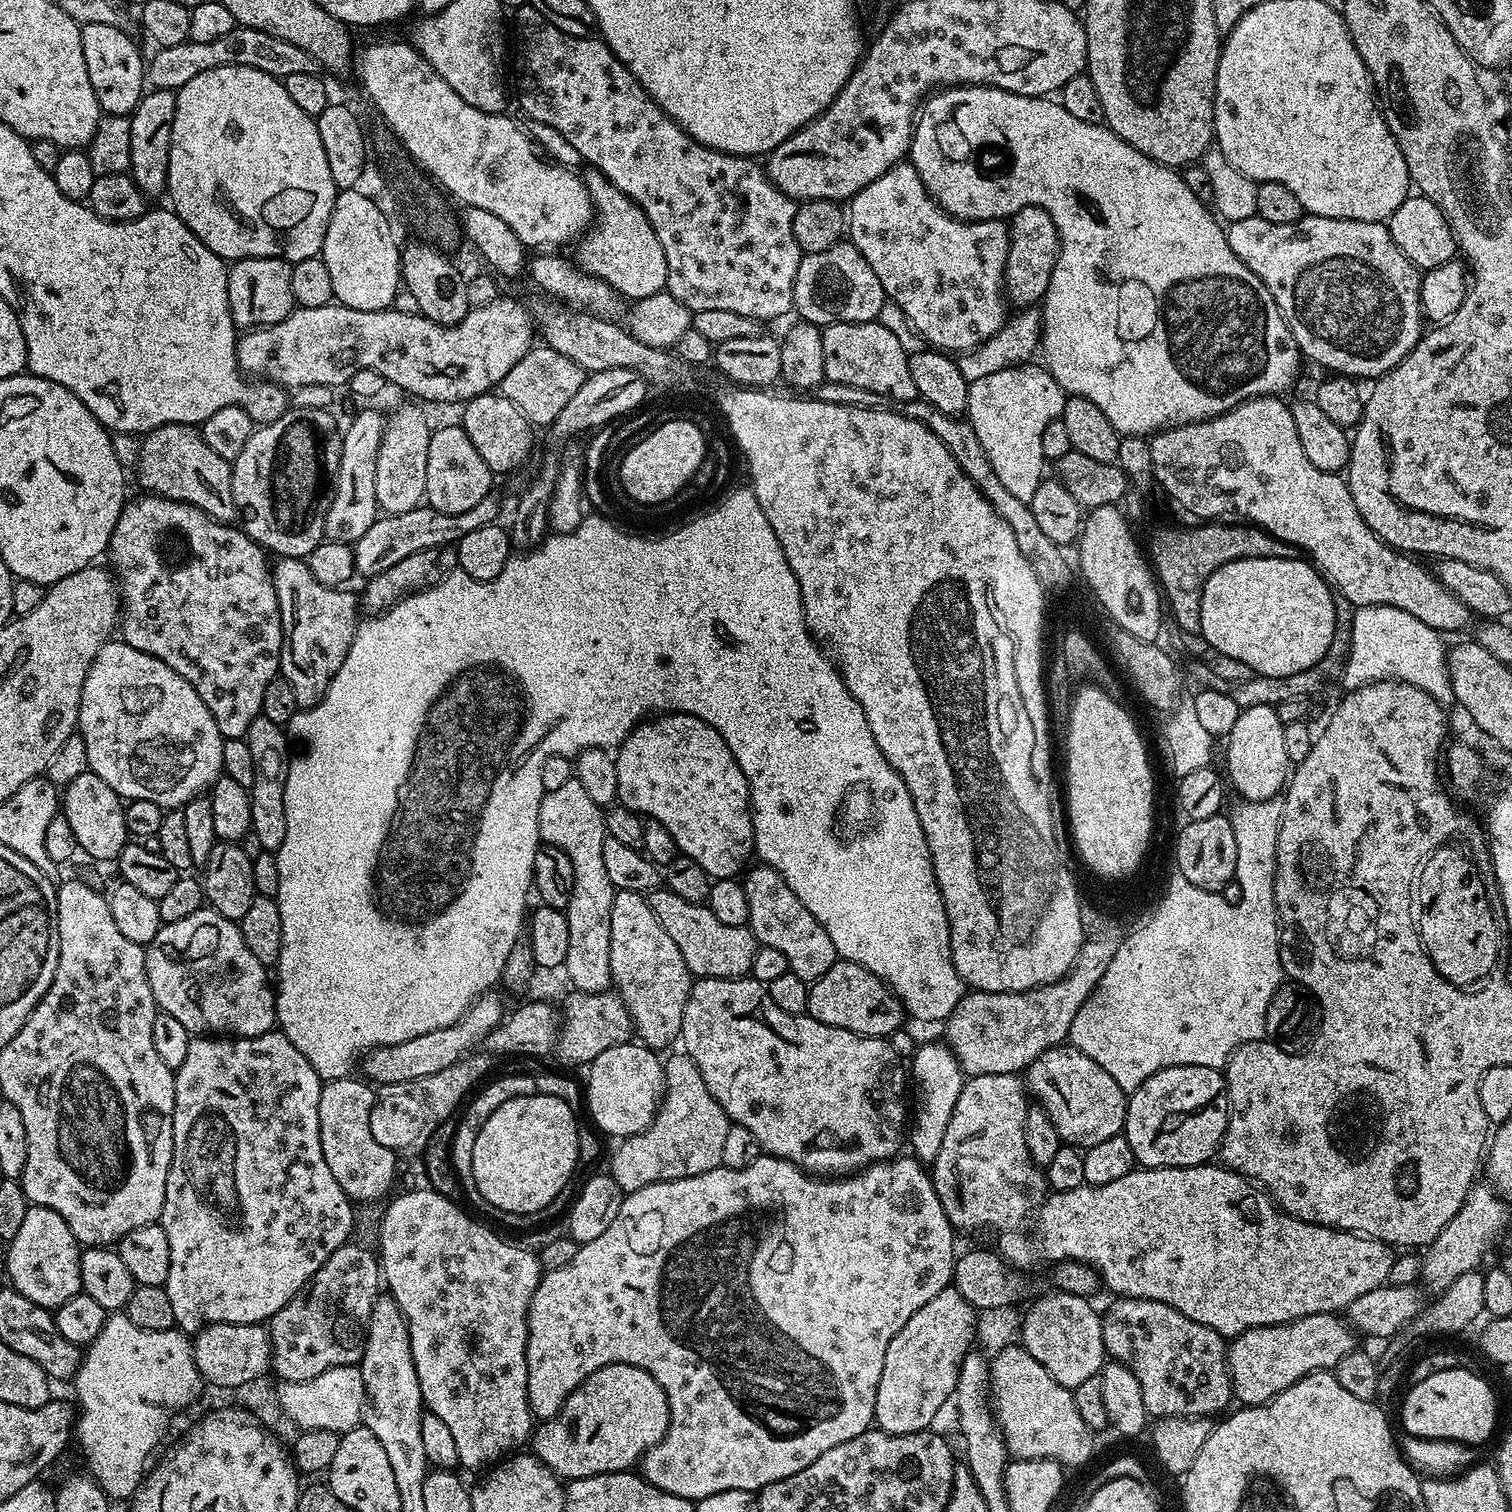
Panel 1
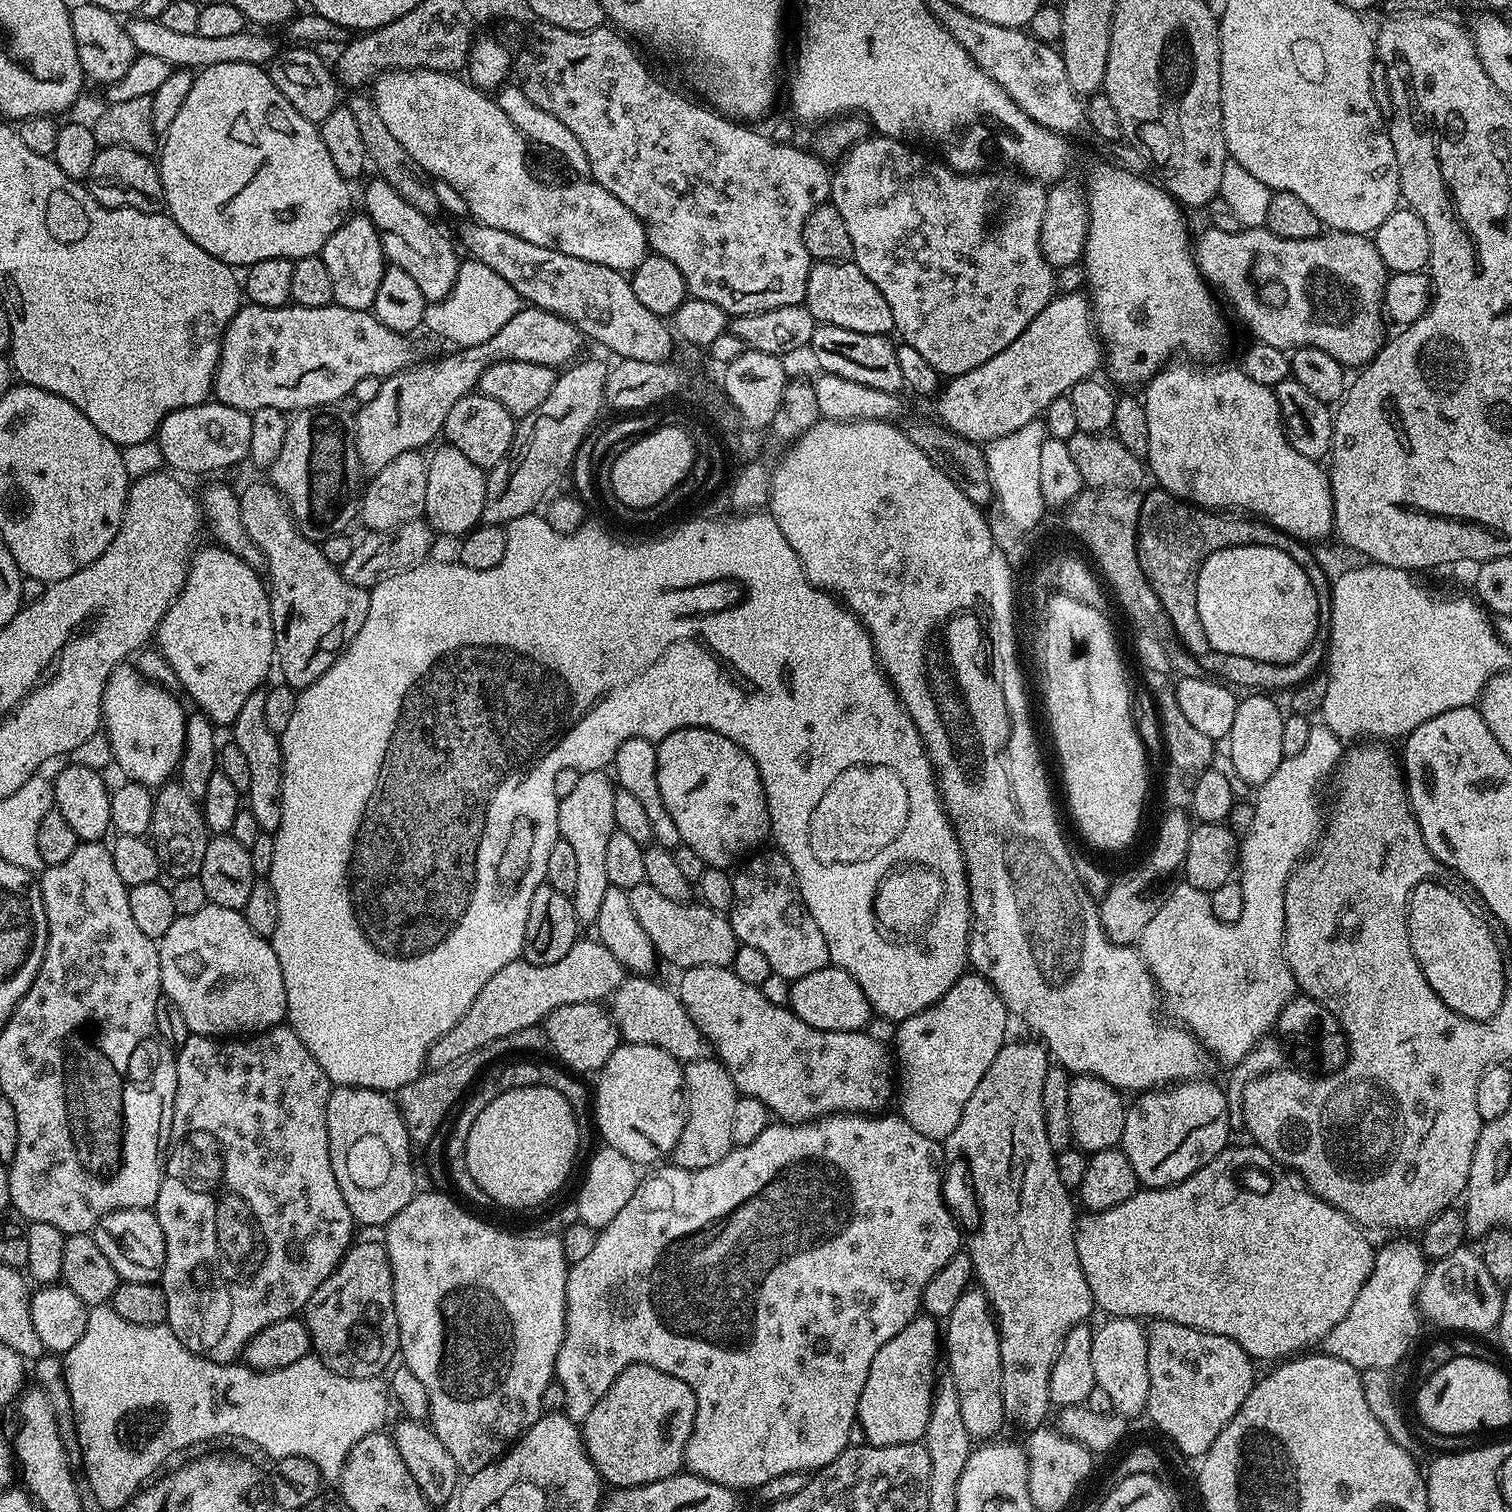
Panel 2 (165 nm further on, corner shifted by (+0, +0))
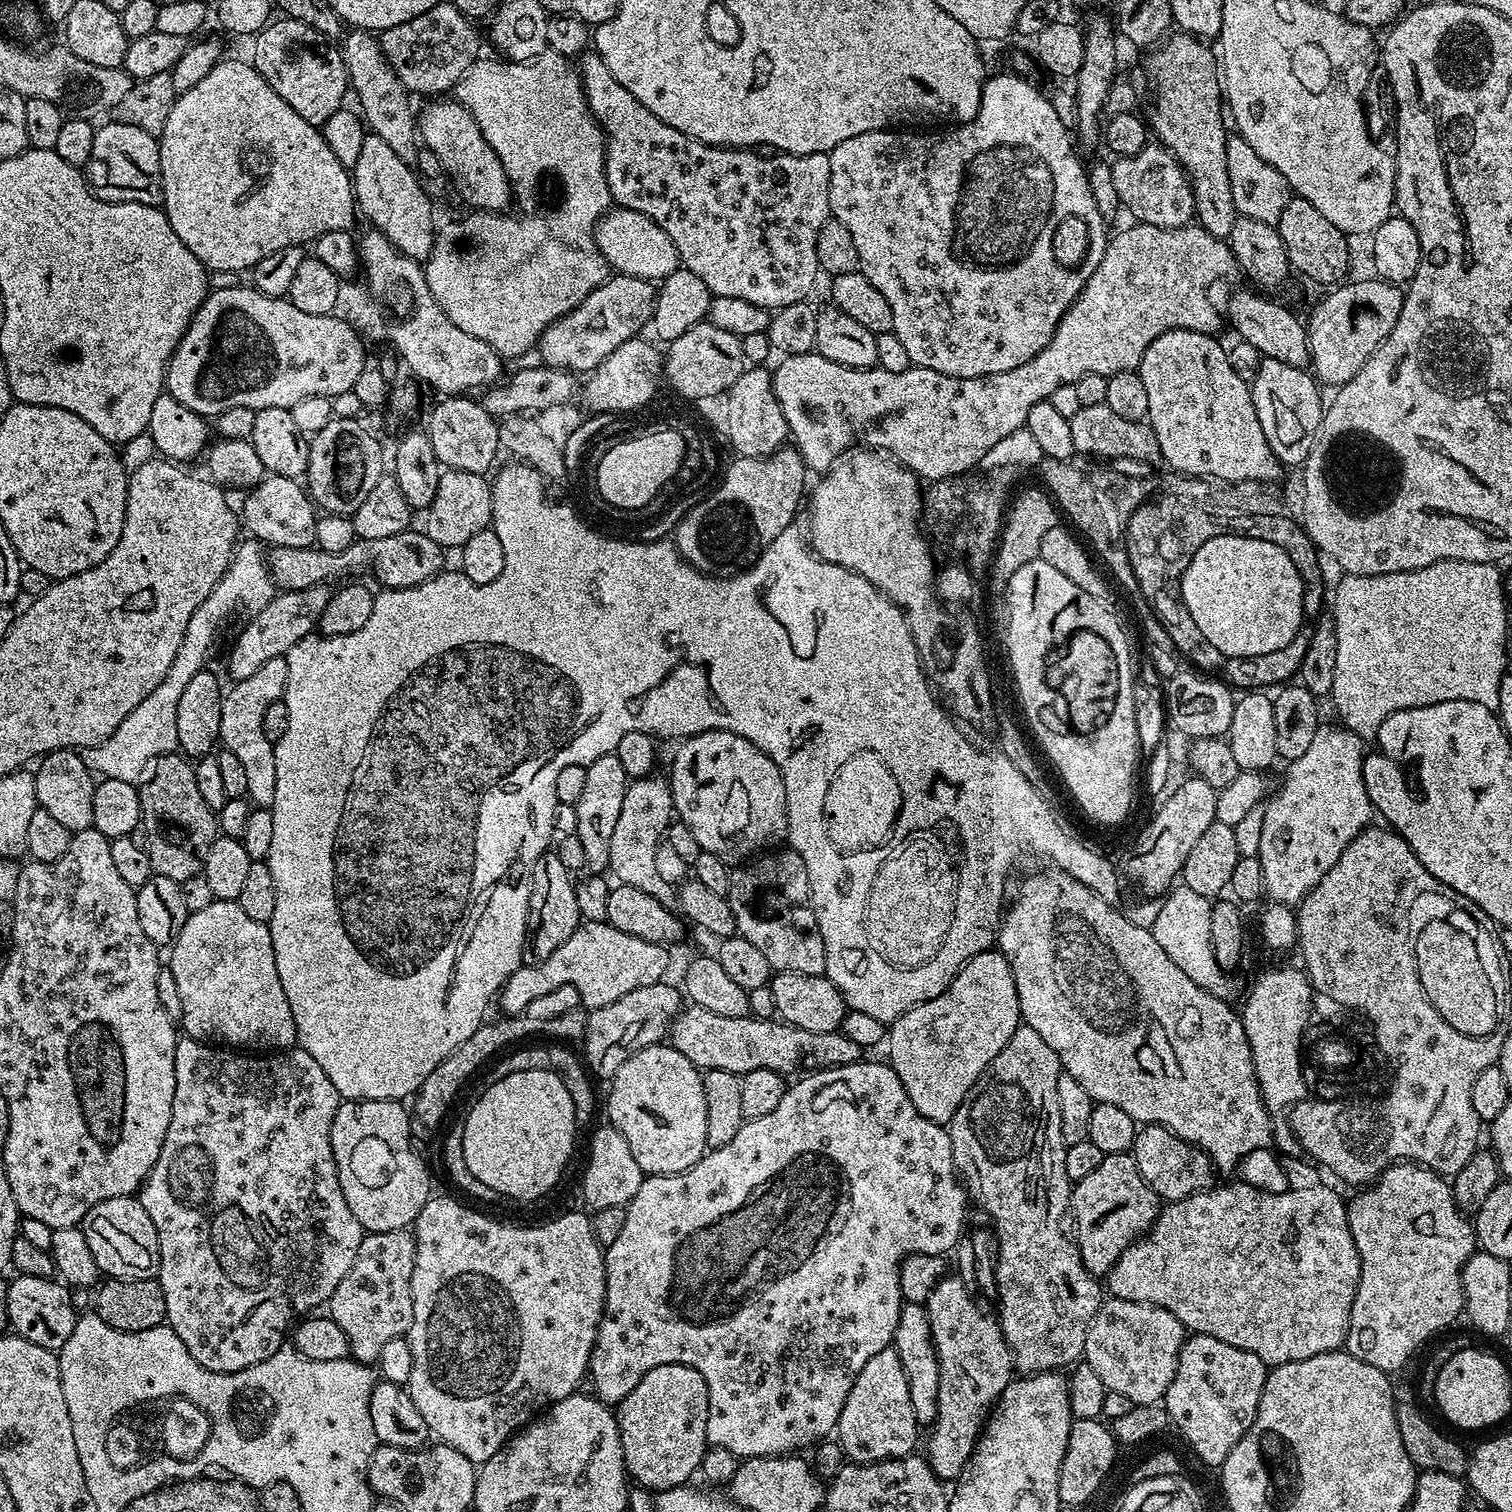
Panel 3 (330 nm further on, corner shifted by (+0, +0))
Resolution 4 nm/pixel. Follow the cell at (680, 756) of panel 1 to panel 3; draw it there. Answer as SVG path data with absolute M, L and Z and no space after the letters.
M699 732L681 744L684 745L672 760L672 807L679 823L690 826L701 852L709 852L722 858L725 864L736 866L785 839L788 831L786 782L782 782L778 766L754 742L729 732Z

